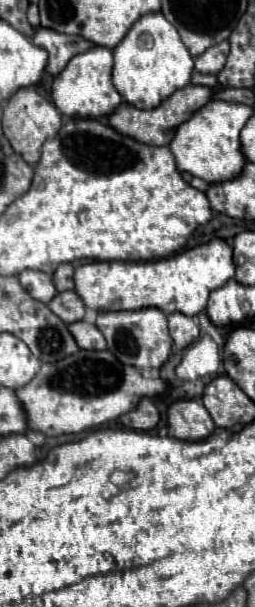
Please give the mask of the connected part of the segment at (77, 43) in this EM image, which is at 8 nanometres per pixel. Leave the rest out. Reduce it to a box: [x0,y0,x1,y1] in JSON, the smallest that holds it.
[34,28,96,76]

